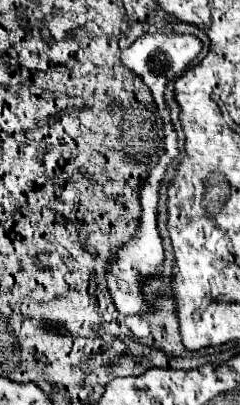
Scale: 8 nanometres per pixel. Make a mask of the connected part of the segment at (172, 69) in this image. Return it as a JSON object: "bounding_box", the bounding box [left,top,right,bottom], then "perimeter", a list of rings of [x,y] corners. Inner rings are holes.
{"bounding_box":[121,33,201,115],"perimeter":[[[149,33],[139,37],[129,49],[123,51],[121,61],[125,67],[129,67],[133,73],[137,73],[139,77],[143,77],[145,85],[151,89],[155,103],[161,107],[161,113],[169,115],[169,107],[165,103],[165,87],[169,81],[177,79],[187,65],[197,59],[197,55],[201,53],[201,39],[195,35],[177,35],[177,33]]]}

